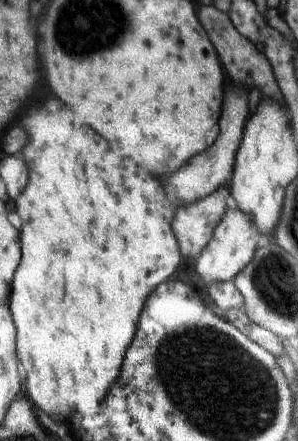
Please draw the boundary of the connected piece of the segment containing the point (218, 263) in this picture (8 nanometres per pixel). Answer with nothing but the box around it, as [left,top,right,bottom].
[194,204,262,284]

